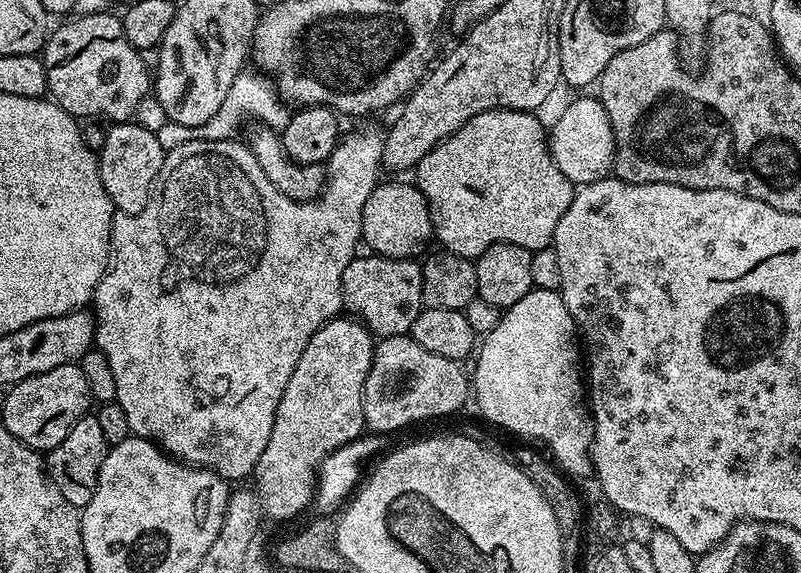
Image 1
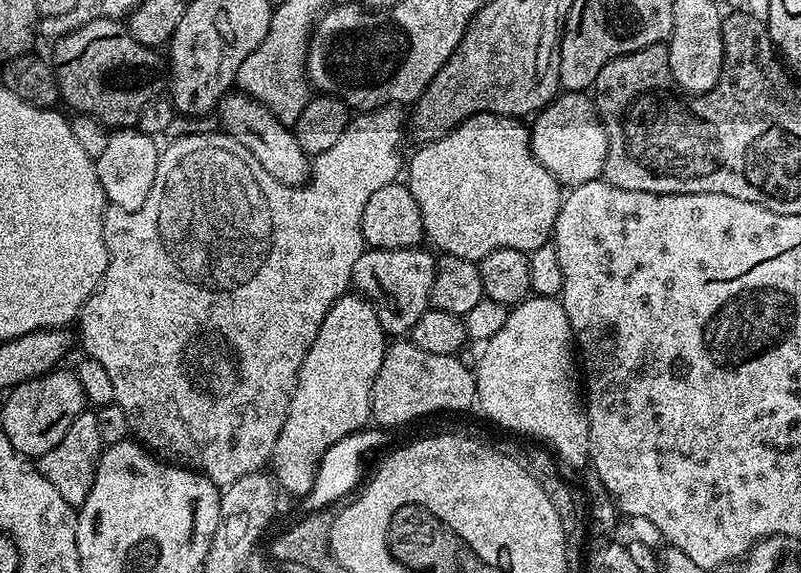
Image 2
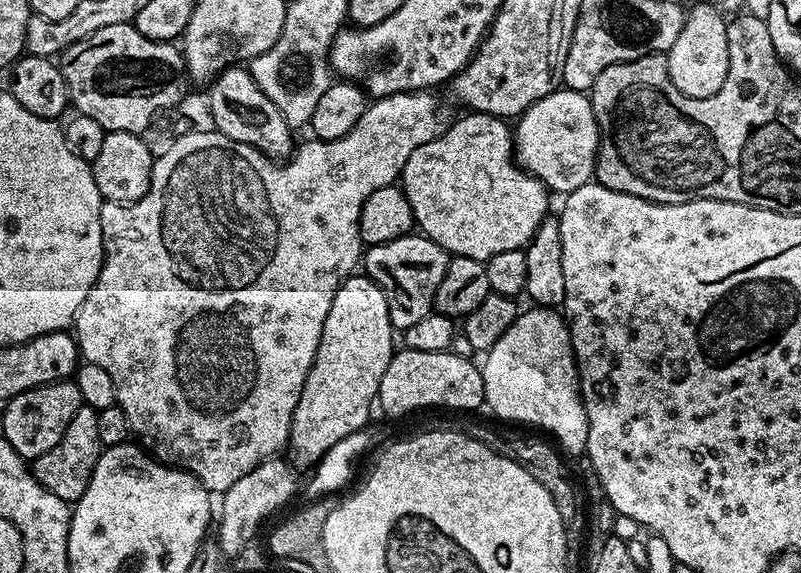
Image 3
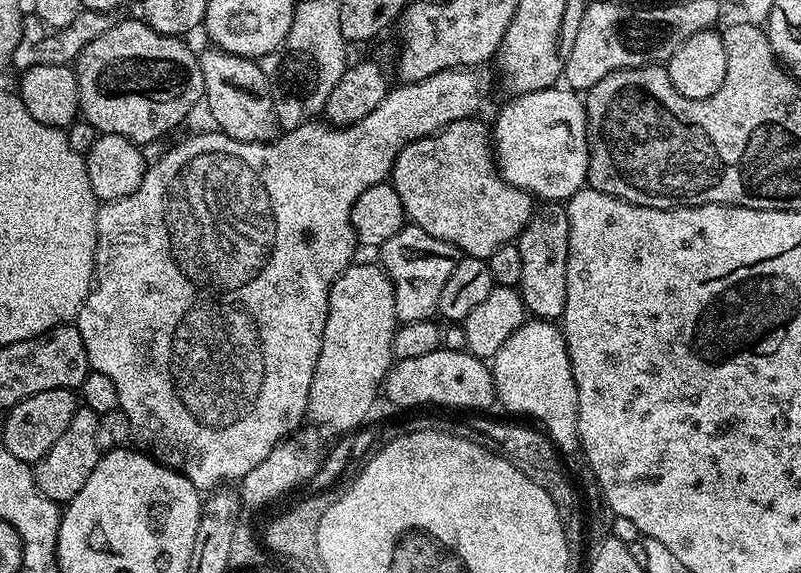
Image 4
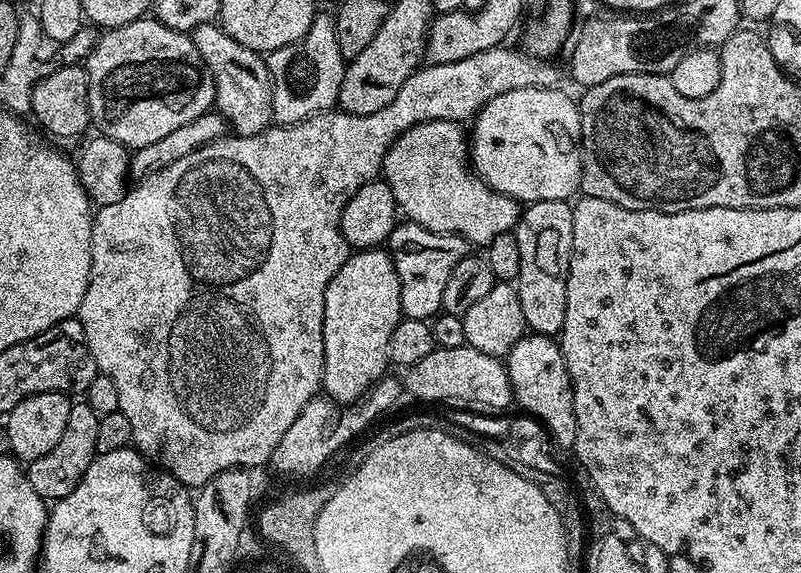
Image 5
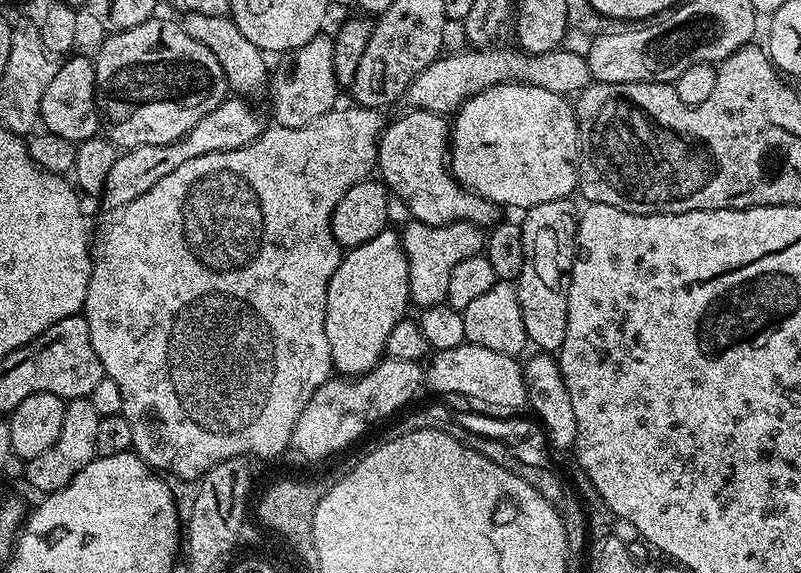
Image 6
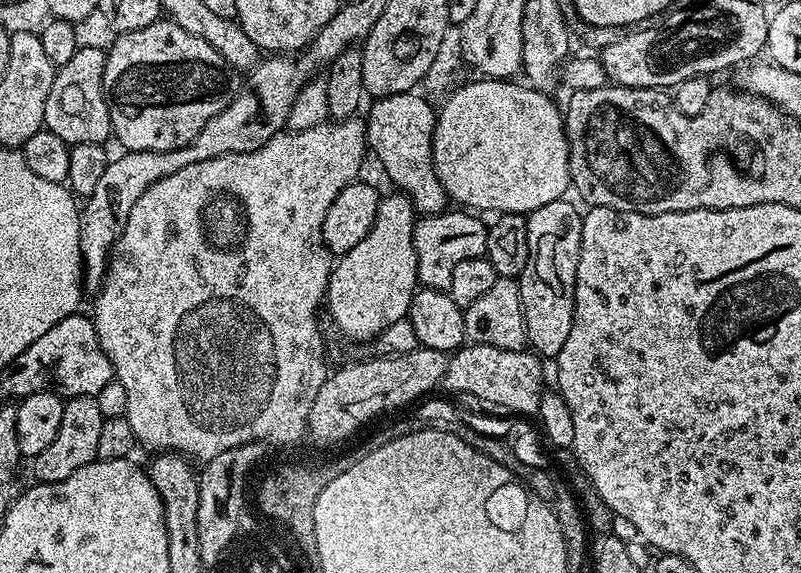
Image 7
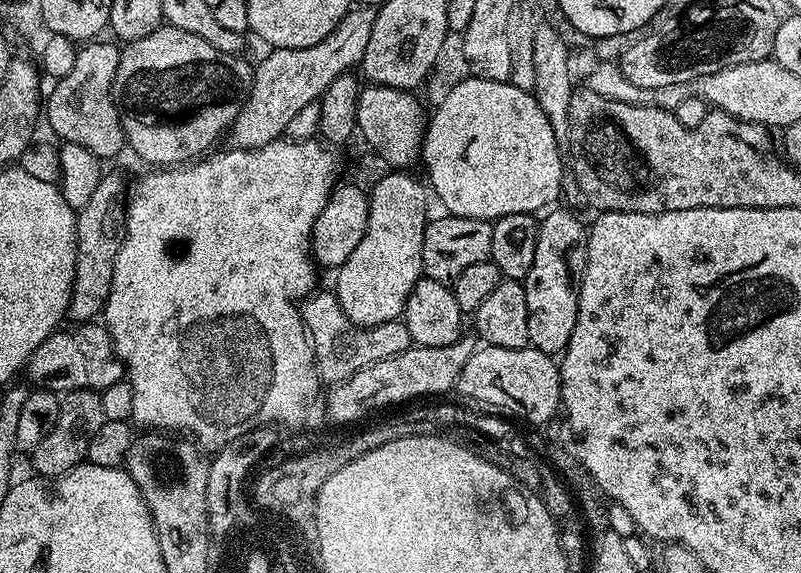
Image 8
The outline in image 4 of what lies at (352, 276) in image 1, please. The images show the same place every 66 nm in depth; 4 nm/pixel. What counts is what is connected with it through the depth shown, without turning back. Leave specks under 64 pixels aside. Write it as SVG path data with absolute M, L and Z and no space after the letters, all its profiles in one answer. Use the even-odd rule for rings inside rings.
M406 226L394 234L378 249L378 263L394 286L394 306L396 318L400 322L418 322L430 320L437 315L438 294L442 294L442 286L446 286L446 278L450 278L450 270L460 260L460 249L450 242L442 242L442 238L434 238L434 234L426 234L424 228Z

